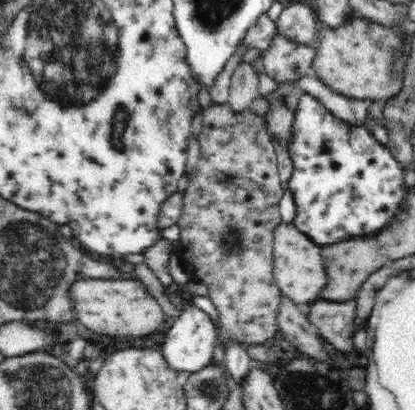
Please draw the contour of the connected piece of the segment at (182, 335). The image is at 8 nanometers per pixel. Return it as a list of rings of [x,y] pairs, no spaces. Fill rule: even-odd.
[[[189,301],[179,308],[181,312],[175,318],[173,326],[164,336],[161,348],[164,360],[176,372],[193,372],[205,369],[213,361],[213,346],[217,342],[217,328],[209,314]]]

